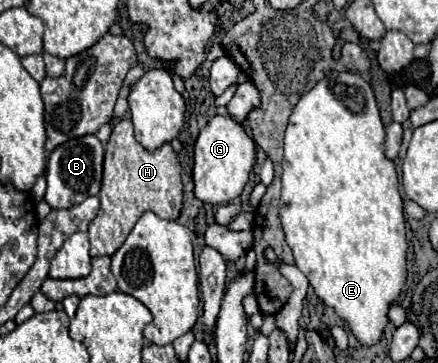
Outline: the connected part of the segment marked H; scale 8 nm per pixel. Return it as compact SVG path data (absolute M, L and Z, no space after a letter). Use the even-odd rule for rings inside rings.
M128 117L120 119L112 127L110 141L104 155L104 177L100 189L100 209L88 227L90 235L90 255L114 255L126 241L136 221L144 211L152 211L162 219L178 219L182 209L182 179L180 161L170 143L148 151L136 139L132 131L132 121Z

